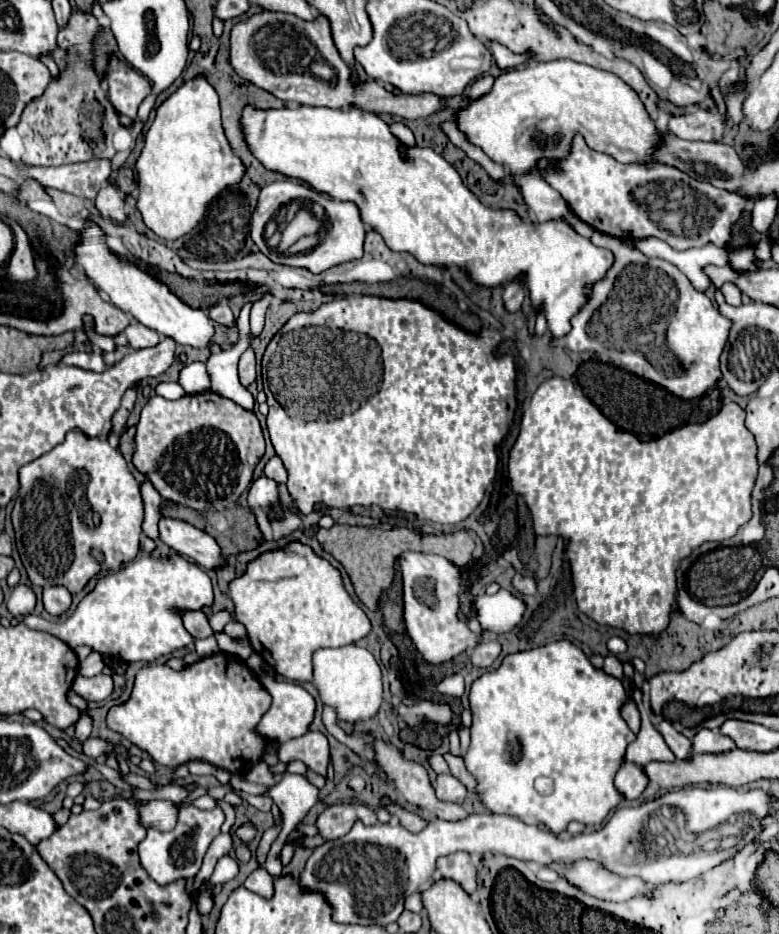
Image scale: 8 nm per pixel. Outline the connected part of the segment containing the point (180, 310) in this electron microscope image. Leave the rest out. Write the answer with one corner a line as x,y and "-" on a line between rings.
83,218
83,228
77,230
77,242
73,244
71,252
73,252
75,262
83,268
85,276
117,308
131,314
135,320
139,320
147,328
153,328
157,334
171,336
177,344
189,344
195,348
203,348
209,344
215,330
207,312
185,304
165,282
161,282
161,278
157,278
149,270
143,270
129,252
119,254
111,250
107,246
105,230
91,218

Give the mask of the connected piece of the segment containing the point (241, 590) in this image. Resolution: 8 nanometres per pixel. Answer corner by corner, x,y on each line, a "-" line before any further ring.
297,540
247,562
245,572
229,582
227,594
235,604
235,618
247,628
253,650
293,682
313,682
311,658
317,648
355,644
371,632
371,622
347,594
341,572

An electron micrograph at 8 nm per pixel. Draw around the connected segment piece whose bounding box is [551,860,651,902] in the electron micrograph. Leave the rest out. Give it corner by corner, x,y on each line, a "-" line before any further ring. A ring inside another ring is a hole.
579,860
571,866
551,864
553,870
563,874
571,884
579,886
583,892
611,902
621,902
631,896
649,894
651,886
645,886
639,878
619,878
601,868
593,860

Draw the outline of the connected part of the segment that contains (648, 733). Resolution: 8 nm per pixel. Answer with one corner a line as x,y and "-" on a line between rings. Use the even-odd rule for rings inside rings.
636,686
633,687
632,697
640,712
641,730
637,734
637,740
627,746
625,760
633,762
633,764
639,764
639,766
645,766
653,760
665,760
665,762
675,760
675,756
669,750
669,746
665,744
665,740
661,738
661,734
651,724
652,710
649,702

